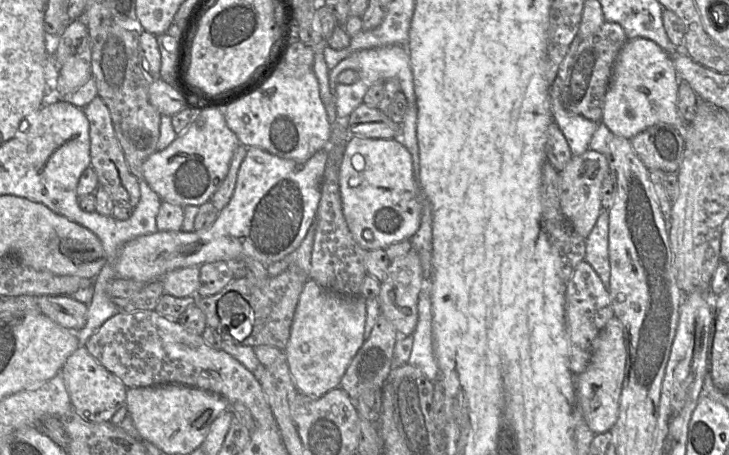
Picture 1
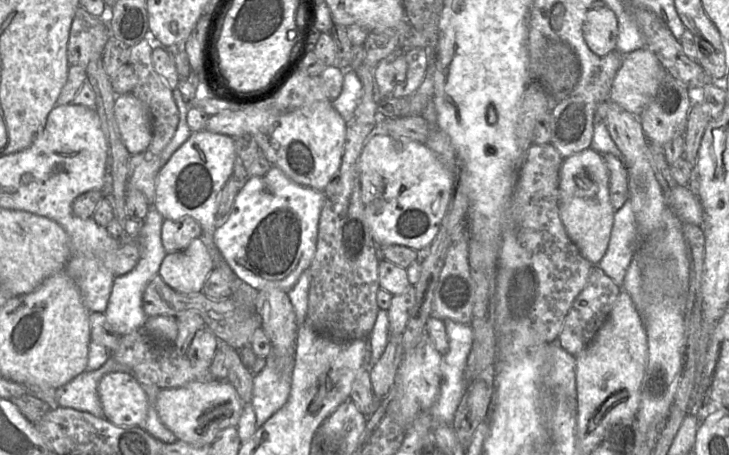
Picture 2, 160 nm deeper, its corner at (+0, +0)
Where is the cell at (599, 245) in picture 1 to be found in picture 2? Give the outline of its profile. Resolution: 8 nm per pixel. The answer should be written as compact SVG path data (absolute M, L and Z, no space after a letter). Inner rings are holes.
M627 201L614 213L613 227L607 250L596 265L620 288L635 253L636 218Z

